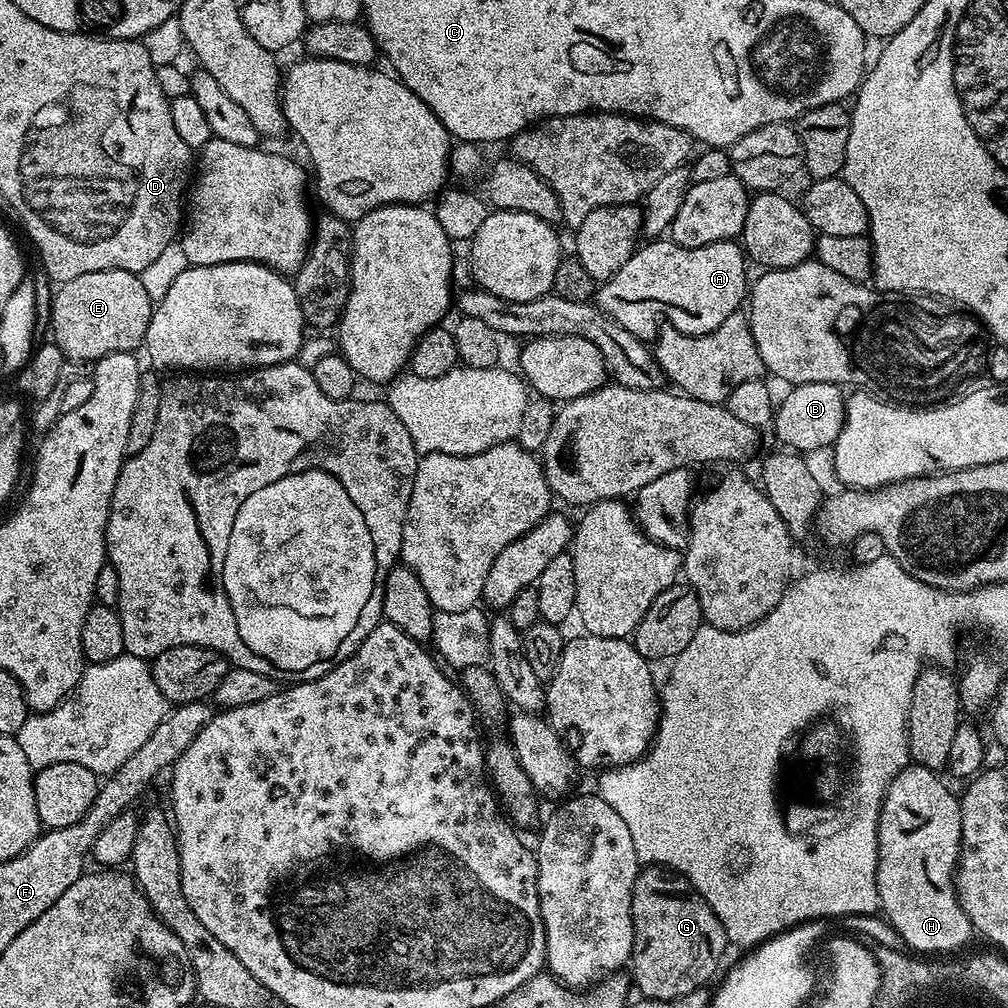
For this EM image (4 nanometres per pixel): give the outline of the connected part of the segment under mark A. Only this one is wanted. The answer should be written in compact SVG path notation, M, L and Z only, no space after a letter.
M671 238L644 243L594 293L596 307L630 334L652 342L665 325L685 336L706 334L722 326L745 303L750 276L748 280L744 269L746 253L736 240L719 240L701 248L678 246Z

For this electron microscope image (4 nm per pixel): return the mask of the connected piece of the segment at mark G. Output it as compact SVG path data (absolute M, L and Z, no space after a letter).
M648 866L641 871L640 875L636 877L636 885L632 891L632 925L636 933L634 934L634 946L632 947L632 958L630 961L630 968L636 971L636 980L634 976L634 988L636 988L641 997L646 1000L677 1000L686 994L690 994L694 990L705 987L709 982L708 979L716 972L716 967L720 964L720 959L724 956L724 947L729 947L730 941L728 935L724 933L724 927L719 918L714 914L714 910L710 908L707 901L703 899L692 888L691 884L682 876L677 876L659 866Z

